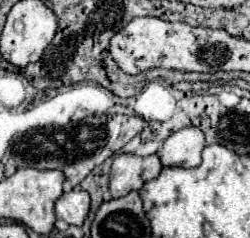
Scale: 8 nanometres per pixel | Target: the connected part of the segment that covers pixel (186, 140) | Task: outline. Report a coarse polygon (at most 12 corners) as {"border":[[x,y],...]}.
{"border":[[198,127],[172,133],[158,157],[164,167],[198,167]]}

